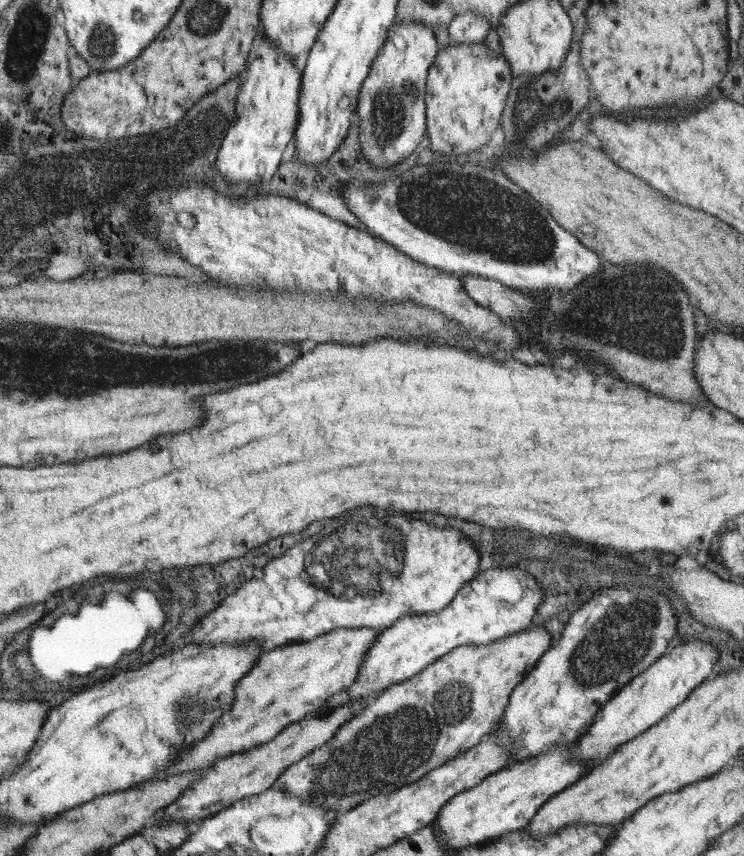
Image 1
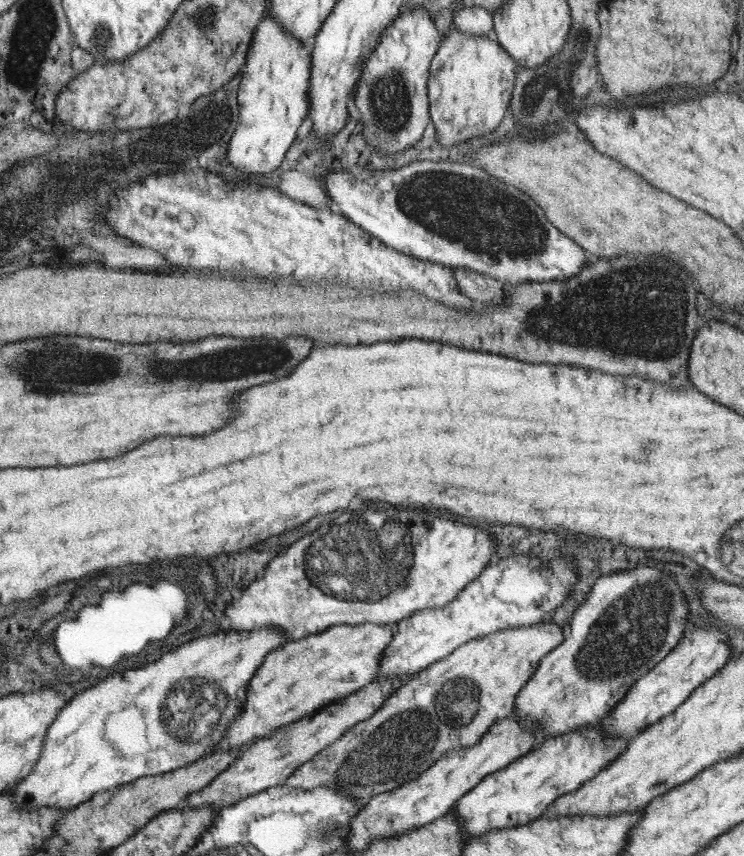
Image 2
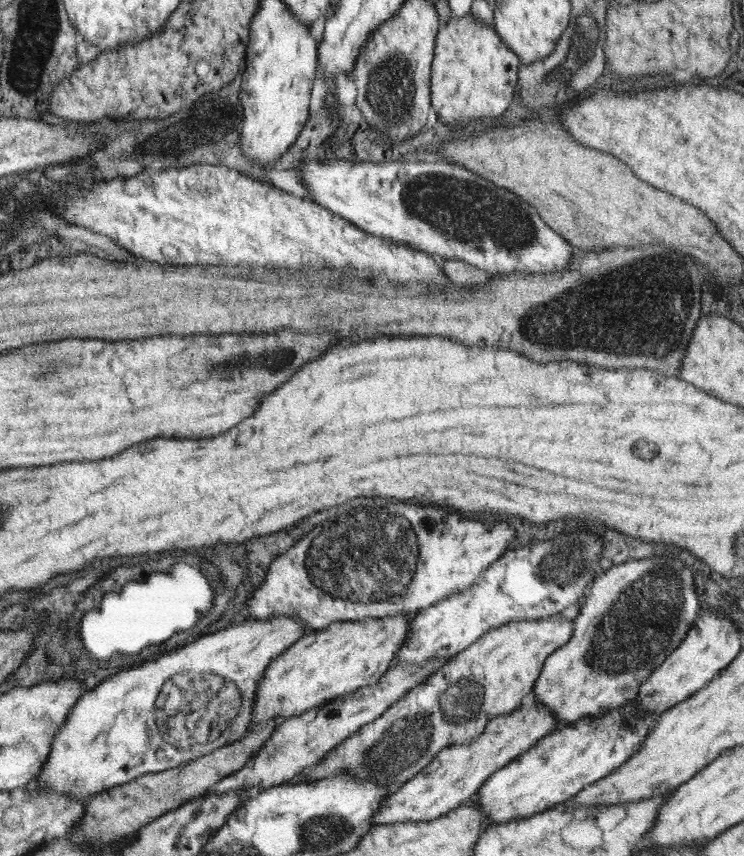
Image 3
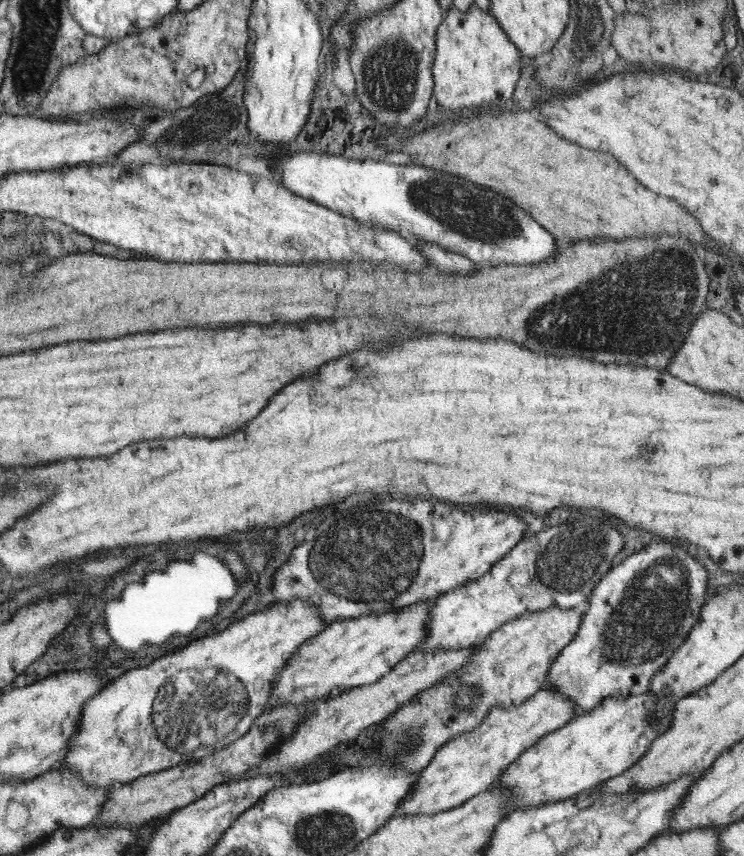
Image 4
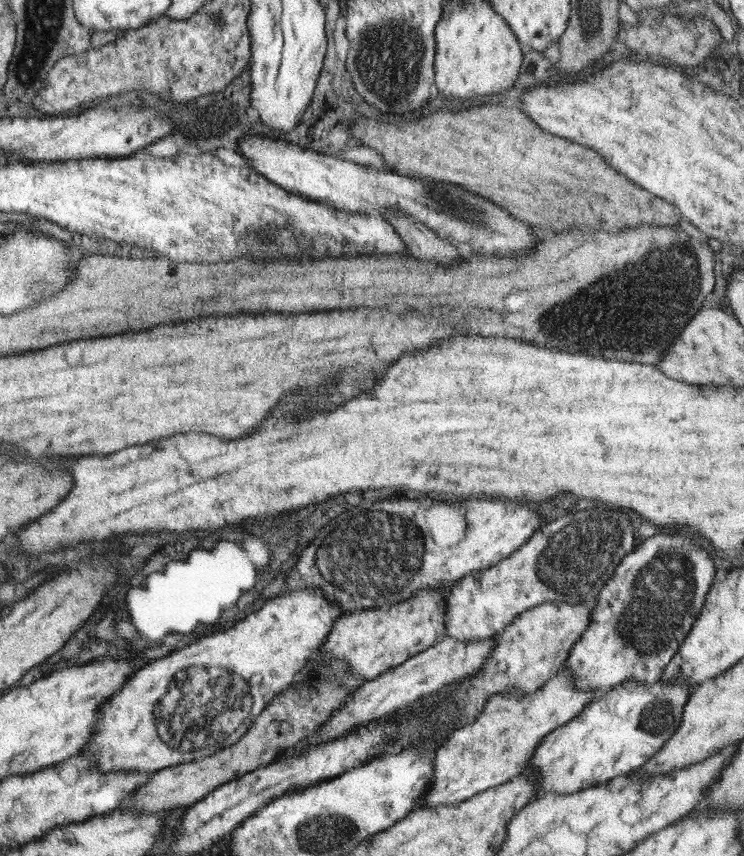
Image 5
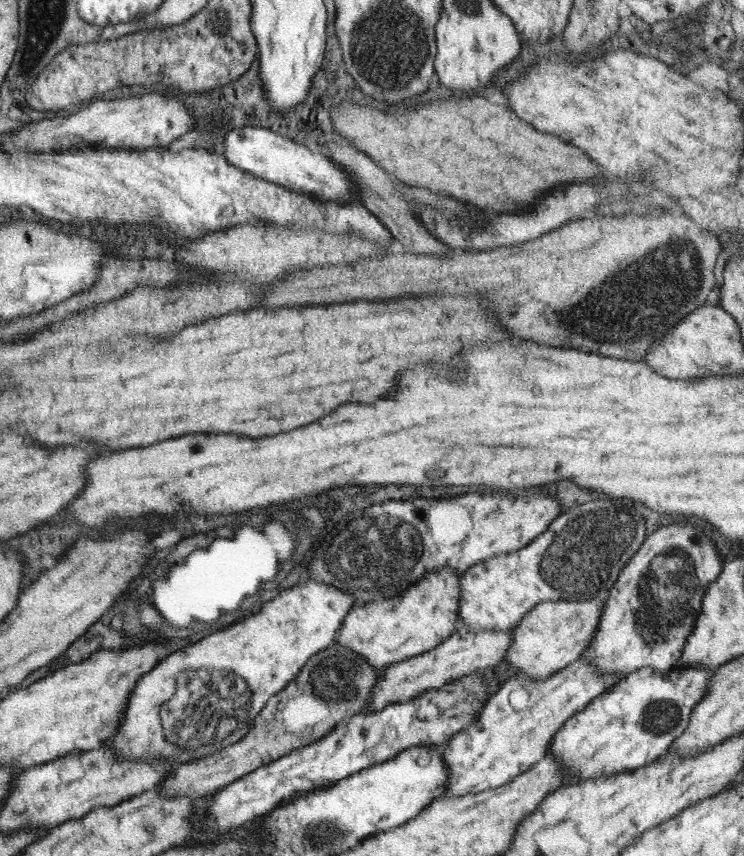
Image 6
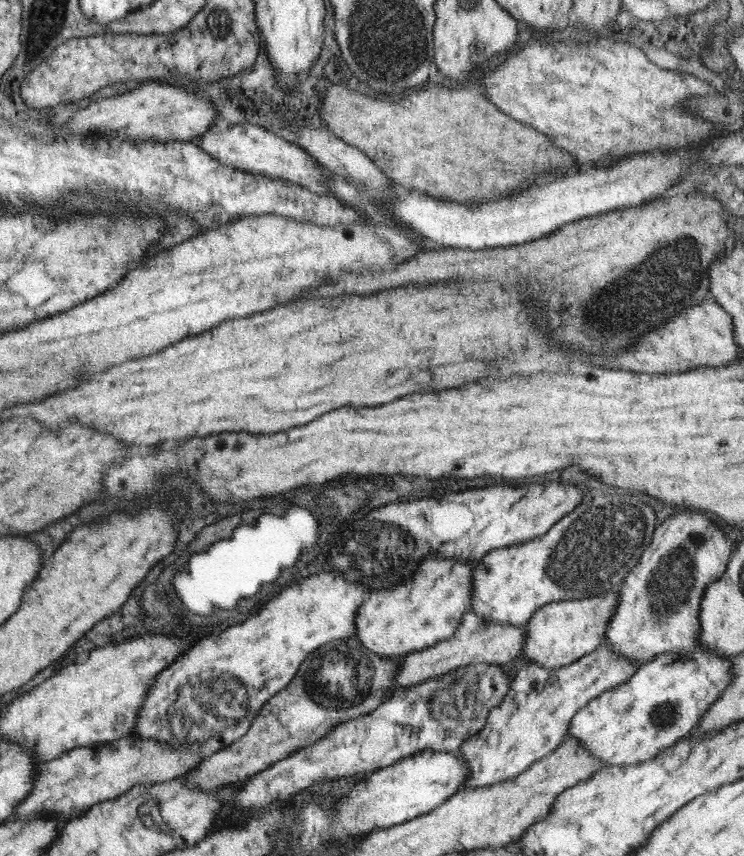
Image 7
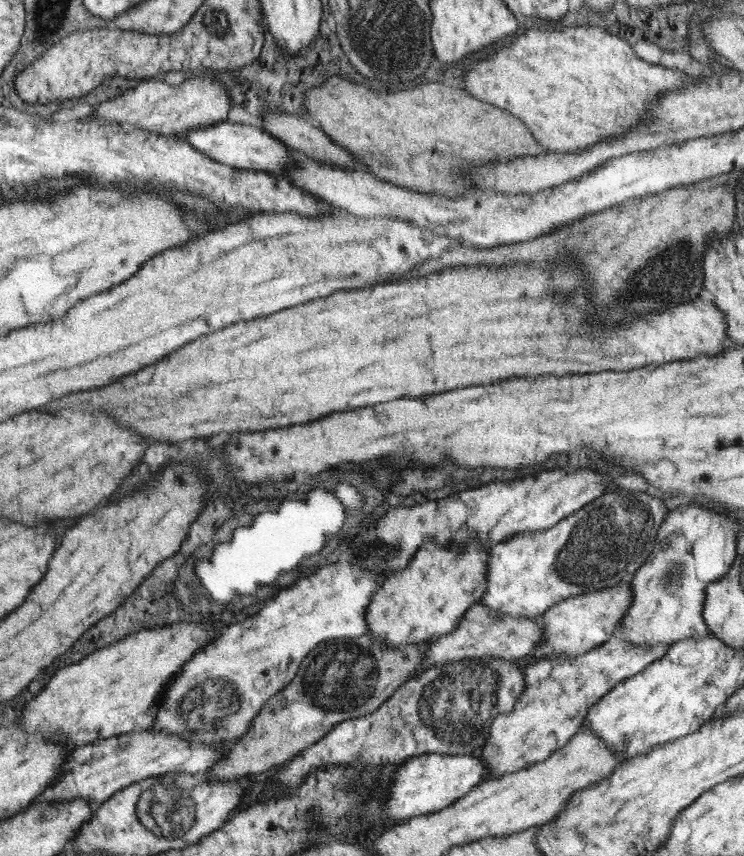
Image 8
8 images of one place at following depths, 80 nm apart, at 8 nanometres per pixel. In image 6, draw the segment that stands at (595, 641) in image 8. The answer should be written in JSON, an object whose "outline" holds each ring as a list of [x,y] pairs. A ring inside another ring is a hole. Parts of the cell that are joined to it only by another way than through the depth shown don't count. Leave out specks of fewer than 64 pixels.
{"outline":[[[597,599],[581,601],[541,601],[528,610],[519,625],[513,629],[512,641],[504,661],[513,675],[524,674],[531,679],[545,679],[555,671],[577,660],[589,646],[597,630],[597,622],[604,602]]]}

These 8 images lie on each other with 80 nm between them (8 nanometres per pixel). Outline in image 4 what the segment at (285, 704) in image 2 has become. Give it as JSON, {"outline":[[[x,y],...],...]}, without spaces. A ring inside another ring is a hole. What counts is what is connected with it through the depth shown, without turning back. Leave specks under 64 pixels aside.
{"outline":[[[417,601],[403,609],[339,619],[328,624],[323,633],[301,645],[284,669],[280,670],[280,677],[273,684],[265,710],[286,702],[303,704],[310,700],[323,700],[328,694],[373,685],[425,642],[424,638],[429,636],[429,618],[432,617],[429,612],[431,604]]]}

